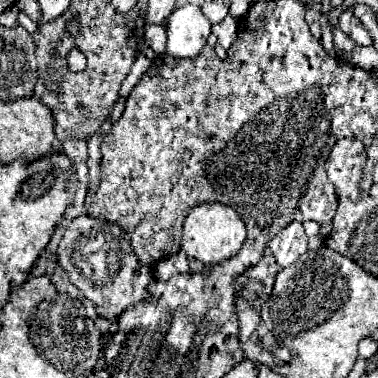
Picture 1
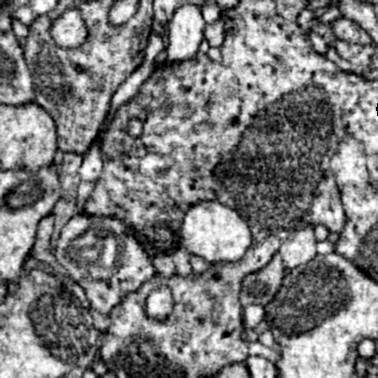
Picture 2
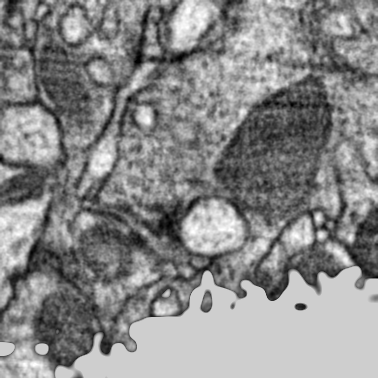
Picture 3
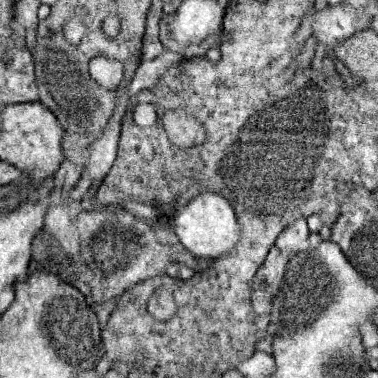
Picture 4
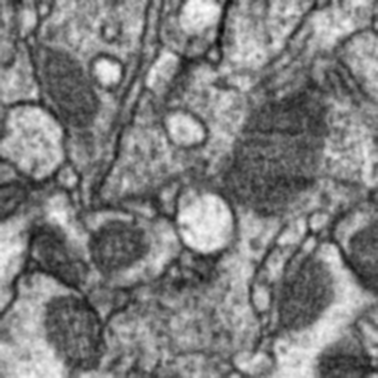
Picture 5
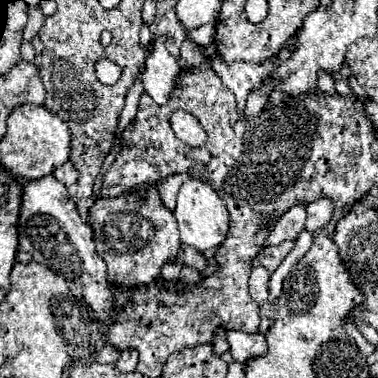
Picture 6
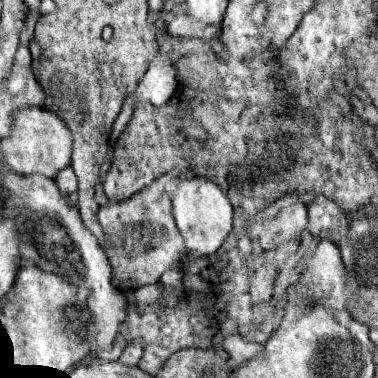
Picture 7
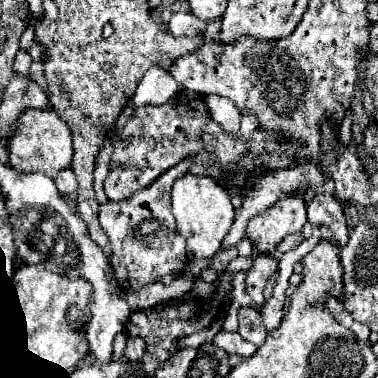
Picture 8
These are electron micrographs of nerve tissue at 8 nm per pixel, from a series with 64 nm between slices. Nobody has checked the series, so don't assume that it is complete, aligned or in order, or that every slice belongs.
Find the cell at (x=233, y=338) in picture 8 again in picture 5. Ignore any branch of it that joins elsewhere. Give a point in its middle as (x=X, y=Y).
(x=253, y=365)

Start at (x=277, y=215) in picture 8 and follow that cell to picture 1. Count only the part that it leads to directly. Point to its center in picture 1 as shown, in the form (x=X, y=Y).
(x=291, y=243)

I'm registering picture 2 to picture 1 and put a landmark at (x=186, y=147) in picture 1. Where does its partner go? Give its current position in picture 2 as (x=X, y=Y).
(x=179, y=153)

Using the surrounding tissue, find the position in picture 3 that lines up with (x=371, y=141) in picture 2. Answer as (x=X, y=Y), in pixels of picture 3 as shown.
(x=369, y=135)

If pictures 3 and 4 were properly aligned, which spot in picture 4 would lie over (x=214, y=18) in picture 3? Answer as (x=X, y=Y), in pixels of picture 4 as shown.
(x=213, y=27)

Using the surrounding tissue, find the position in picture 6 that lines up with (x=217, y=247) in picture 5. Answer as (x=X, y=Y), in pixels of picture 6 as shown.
(x=214, y=244)

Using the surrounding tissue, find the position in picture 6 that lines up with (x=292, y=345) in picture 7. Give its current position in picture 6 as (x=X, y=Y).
(x=290, y=339)

